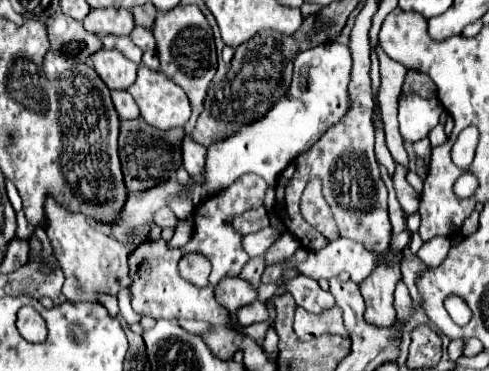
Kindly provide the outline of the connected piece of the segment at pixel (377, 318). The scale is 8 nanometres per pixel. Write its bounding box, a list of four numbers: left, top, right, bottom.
[361,255,401,327]

